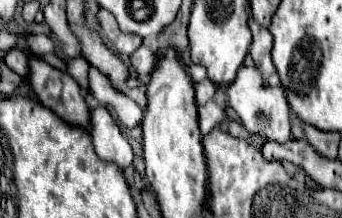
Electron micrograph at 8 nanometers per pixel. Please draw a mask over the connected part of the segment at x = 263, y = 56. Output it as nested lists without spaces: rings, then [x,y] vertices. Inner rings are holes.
[[[254,20],[248,22],[250,24],[250,30],[252,30],[252,48],[250,48],[250,56],[254,58],[254,64],[256,68],[262,72],[264,80],[268,82],[272,74],[278,74],[276,68],[274,68],[274,62],[272,62],[272,56],[270,56],[270,48],[272,48],[272,42],[274,38],[270,36],[270,32],[266,28],[262,28],[260,24],[256,24]]]

